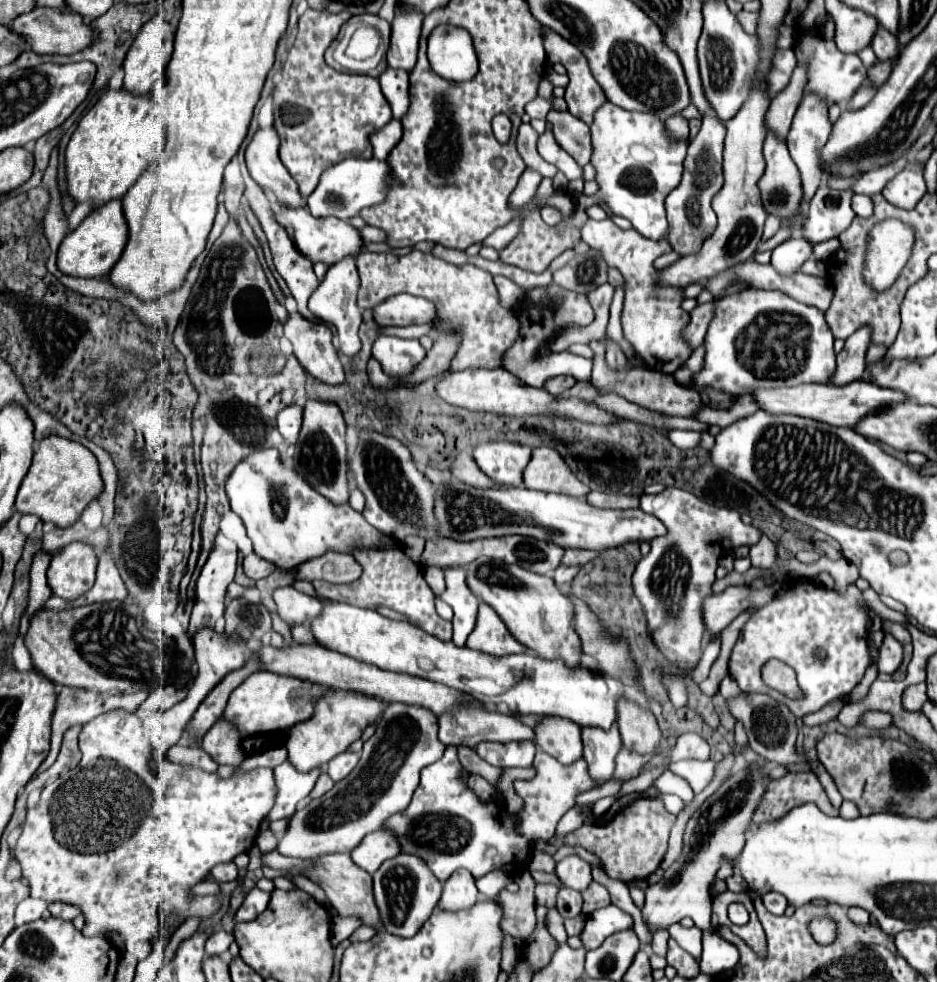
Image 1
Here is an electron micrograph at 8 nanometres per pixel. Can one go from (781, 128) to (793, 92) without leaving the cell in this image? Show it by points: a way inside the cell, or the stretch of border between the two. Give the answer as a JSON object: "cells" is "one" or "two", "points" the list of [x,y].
{"cells":"one","points":[[781,116]]}

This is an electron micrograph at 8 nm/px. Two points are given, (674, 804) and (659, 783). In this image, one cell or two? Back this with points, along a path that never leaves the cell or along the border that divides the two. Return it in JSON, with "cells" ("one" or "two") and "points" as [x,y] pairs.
{"cells":"two","points":[[659,793],[668,793],[671,795],[679,796],[685,803]]}

